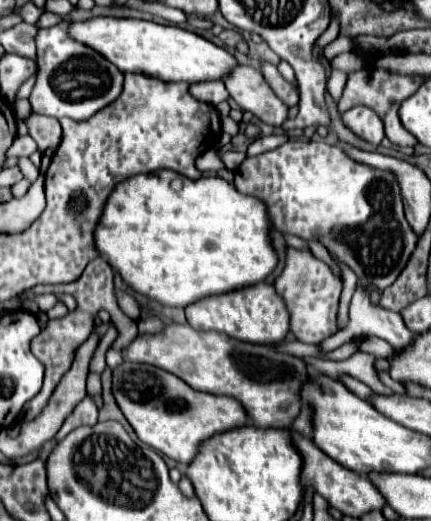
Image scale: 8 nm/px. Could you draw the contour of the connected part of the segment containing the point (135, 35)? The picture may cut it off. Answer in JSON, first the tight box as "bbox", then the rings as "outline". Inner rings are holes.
{"bbox":[69,18,239,82],"outline":[[[91,18],[85,22],[71,22],[69,36],[105,56],[111,64],[115,64],[123,74],[137,72],[145,76],[153,76],[167,82],[205,82],[205,80],[221,80],[231,68],[239,62],[223,48],[213,42],[197,36],[195,32],[177,28],[177,26],[161,26],[147,20],[137,18]]]}

